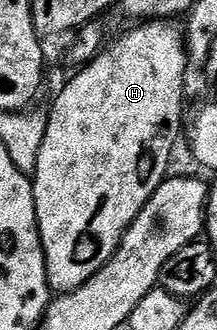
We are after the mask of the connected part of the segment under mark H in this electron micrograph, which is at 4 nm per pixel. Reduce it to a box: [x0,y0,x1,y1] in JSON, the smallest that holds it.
[31,20,189,294]

